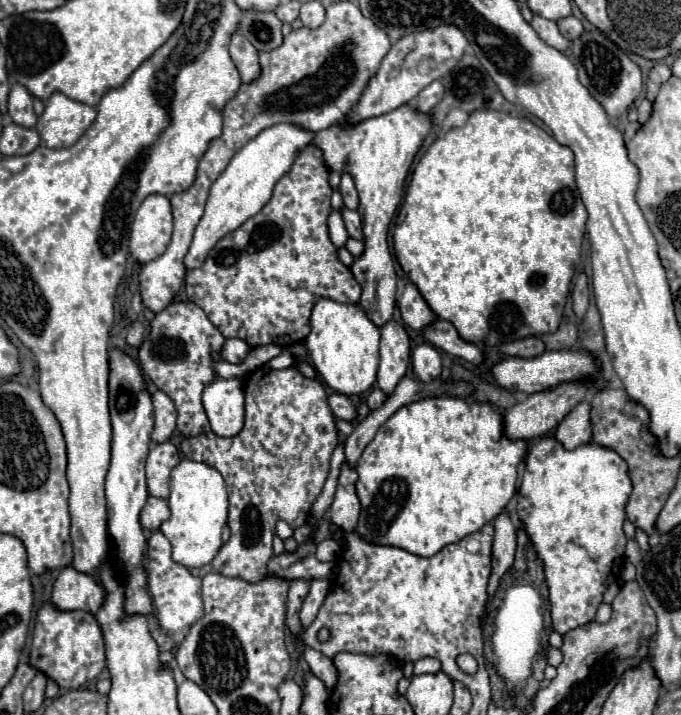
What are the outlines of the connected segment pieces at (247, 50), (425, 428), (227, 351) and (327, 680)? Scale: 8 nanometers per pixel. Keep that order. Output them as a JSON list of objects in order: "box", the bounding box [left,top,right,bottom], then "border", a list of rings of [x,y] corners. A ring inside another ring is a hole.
[{"box":[230,34,260,82],"border":[[[232,34],[230,38],[230,56],[240,72],[242,82],[252,82],[252,78],[258,78],[260,74],[260,64],[258,64],[258,52],[256,48],[242,36],[242,34]]]},{"box":[356,396,526,556],"border":[[[434,396],[402,406],[378,428],[356,464],[360,476],[356,490],[362,502],[358,534],[374,544],[398,546],[418,556],[434,556],[444,546],[480,530],[506,508],[516,494],[518,466],[526,456],[526,448],[526,440],[506,438],[502,414],[488,402]]]},{"box":[220,338,250,364],"border":[[[228,338],[224,342],[224,350],[220,352],[224,360],[232,362],[232,364],[242,364],[244,358],[248,356],[248,350],[250,346],[244,342],[244,340],[238,340],[238,338]]]},{"box":[304,646,338,690],"border":[[[304,646],[304,660],[308,662],[312,674],[316,674],[330,690],[336,686],[338,672],[336,672],[336,666],[330,658],[326,658],[324,654],[320,654],[318,650],[314,650],[310,646]]]}]

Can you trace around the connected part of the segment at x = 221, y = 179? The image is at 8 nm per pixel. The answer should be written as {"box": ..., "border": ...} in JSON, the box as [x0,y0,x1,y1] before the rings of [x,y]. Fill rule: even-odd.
{"box":[184,124,314,270],"border":[[[276,124],[272,128],[262,130],[254,140],[250,140],[234,154],[226,170],[218,176],[218,180],[210,188],[204,216],[196,226],[192,244],[184,258],[186,270],[200,268],[208,258],[210,250],[218,244],[218,240],[222,240],[228,232],[240,228],[250,216],[262,210],[262,206],[272,196],[272,186],[290,170],[296,154],[300,154],[300,150],[304,150],[312,138],[314,138],[312,132],[300,130],[298,126]]]}

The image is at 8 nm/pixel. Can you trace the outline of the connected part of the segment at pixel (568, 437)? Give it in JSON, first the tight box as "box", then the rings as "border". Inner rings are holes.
{"box":[554,402,592,450],"border":[[[580,402],[556,428],[554,438],[566,448],[574,450],[582,444],[588,444],[592,438],[592,428],[588,422],[588,402]]]}

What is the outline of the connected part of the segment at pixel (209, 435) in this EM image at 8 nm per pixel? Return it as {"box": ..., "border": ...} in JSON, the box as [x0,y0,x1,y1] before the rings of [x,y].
{"box":[182,366,338,584],"border":[[[294,366],[286,370],[258,368],[250,374],[246,384],[246,422],[240,434],[234,438],[218,438],[214,432],[206,432],[194,438],[186,438],[182,442],[184,456],[186,456],[186,442],[190,442],[188,446],[190,460],[204,462],[220,470],[220,474],[228,484],[228,498],[230,498],[228,524],[232,536],[212,560],[212,570],[222,576],[242,578],[252,584],[264,580],[268,576],[266,564],[272,556],[272,536],[274,536],[276,518],[282,518],[292,528],[306,524],[308,512],[330,472],[330,458],[334,448],[338,446],[338,434],[334,426],[334,416],[326,404],[324,386],[318,380],[304,378]]]}

